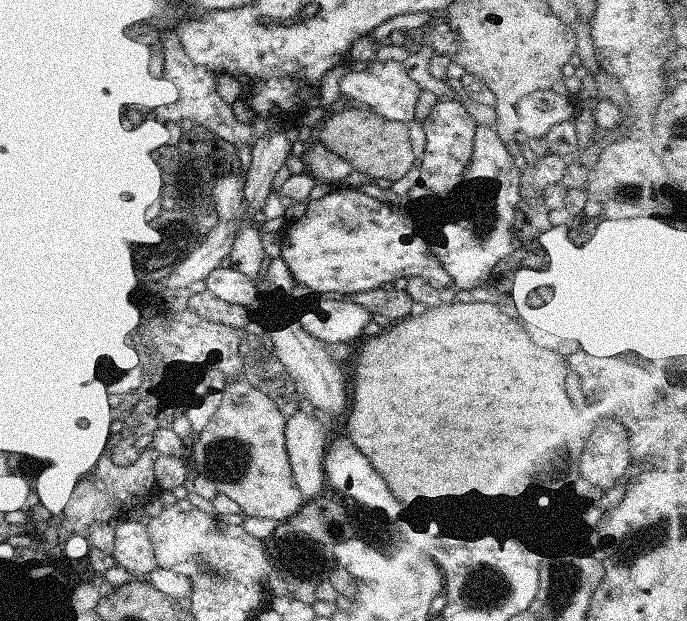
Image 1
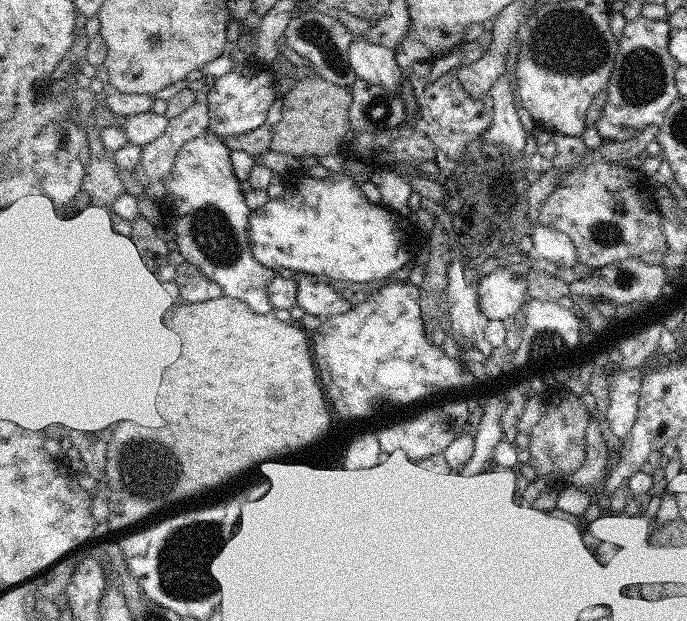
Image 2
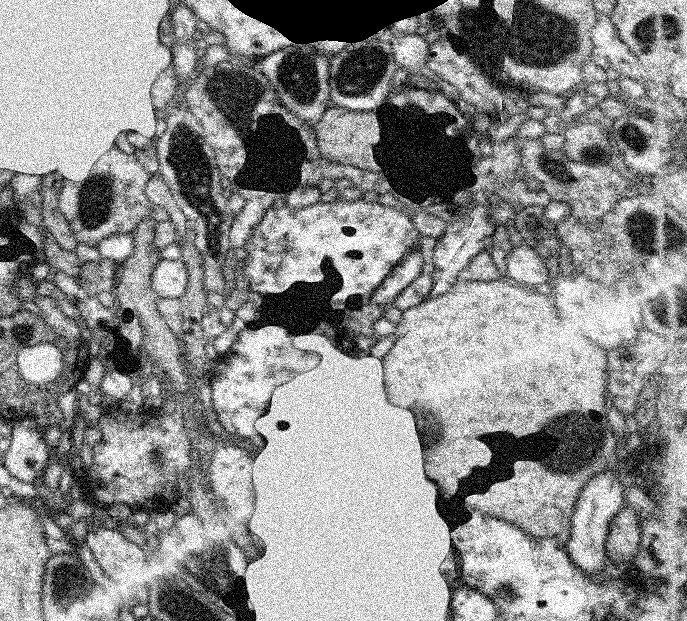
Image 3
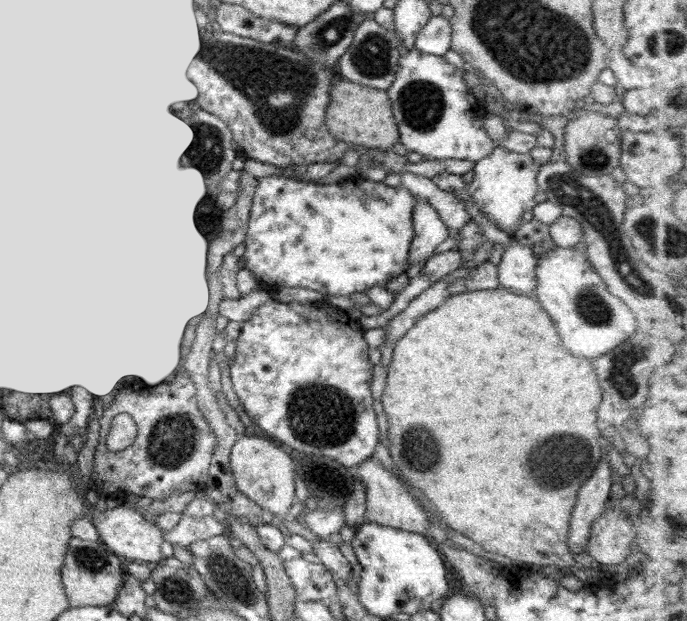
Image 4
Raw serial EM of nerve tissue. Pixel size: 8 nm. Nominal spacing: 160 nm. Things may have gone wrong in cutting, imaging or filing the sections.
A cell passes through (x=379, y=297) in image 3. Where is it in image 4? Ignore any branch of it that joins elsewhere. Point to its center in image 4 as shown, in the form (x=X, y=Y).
(x=429, y=232)

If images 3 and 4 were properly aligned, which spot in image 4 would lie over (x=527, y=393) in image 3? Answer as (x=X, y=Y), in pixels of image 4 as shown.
(x=514, y=413)

